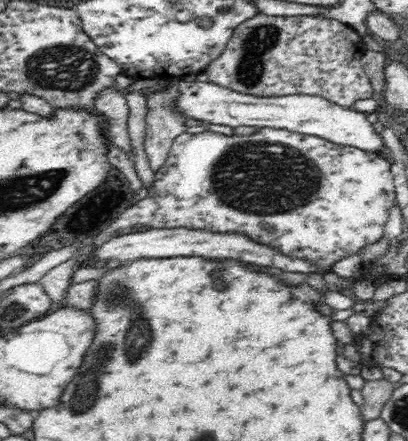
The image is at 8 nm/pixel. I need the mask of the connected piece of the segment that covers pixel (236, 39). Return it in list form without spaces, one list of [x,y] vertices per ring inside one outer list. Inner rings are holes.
[[[258,12],[254,18],[248,18],[246,22],[242,22],[236,26],[233,36],[228,40],[224,52],[216,58],[216,60],[210,62],[206,66],[205,72],[208,74],[208,80],[216,83],[218,86],[223,86],[230,90],[242,94],[252,94],[259,97],[277,97],[286,96],[291,94],[309,94],[312,96],[326,98],[326,100],[332,101],[340,106],[352,108],[354,103],[358,100],[364,100],[364,98],[372,98],[372,87],[370,86],[370,80],[368,75],[362,68],[362,62],[360,57],[366,52],[366,43],[362,41],[360,37],[350,25],[344,24],[335,18],[326,18],[324,15],[300,15],[300,16],[270,16],[262,12]]]

